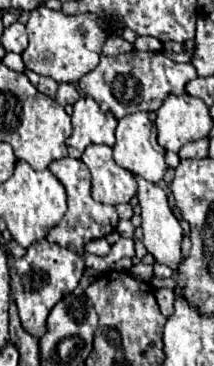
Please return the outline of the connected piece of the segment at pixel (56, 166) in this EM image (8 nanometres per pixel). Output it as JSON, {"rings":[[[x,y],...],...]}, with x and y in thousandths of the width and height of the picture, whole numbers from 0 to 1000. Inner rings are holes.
{"rings":[[[280,432],[262,443],[243,443],[224,454],[224,464],[290,497],[290,508],[308,514],[308,536],[318,536],[318,574],[299,585],[299,596],[280,601],[280,612],[262,612],[215,656],[224,661],[262,661],[318,683],[346,683],[364,699],[393,699],[393,672],[421,656],[449,650],[486,650],[514,634],[533,634],[542,612],[551,612],[551,585],[533,563],[505,557],[458,557],[430,546],[421,536],[421,464],[383,437],[346,437],[346,432]]]}

